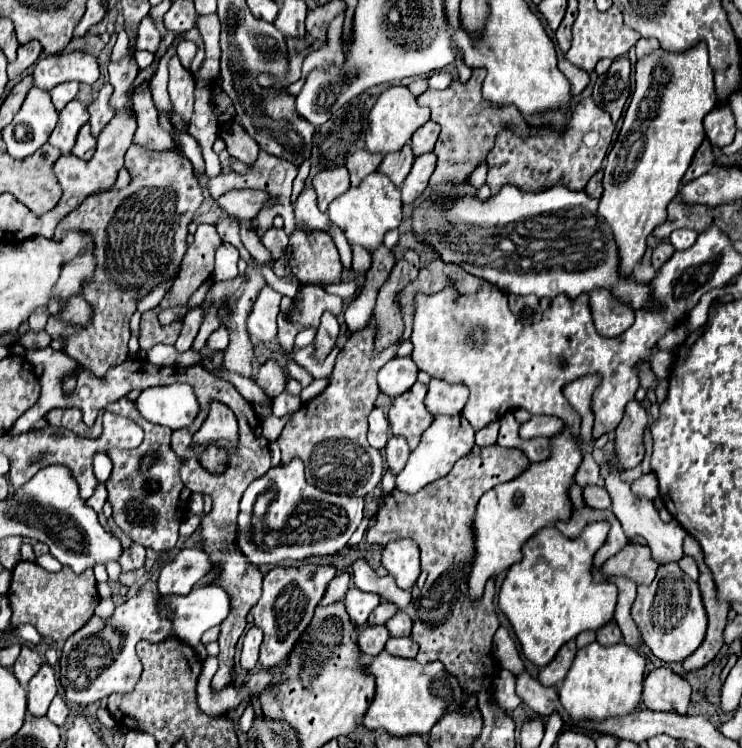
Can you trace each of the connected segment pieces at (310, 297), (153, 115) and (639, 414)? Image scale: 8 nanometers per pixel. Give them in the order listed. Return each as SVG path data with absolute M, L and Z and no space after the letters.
M302 285L302 303L300 307L290 307L288 319L304 327L316 327L324 311L332 315L342 313L342 297L326 293L320 285Z
M142 81L140 85L134 87L132 101L136 107L136 119L138 119L134 143L140 143L144 147L152 147L156 151L160 151L164 147L180 147L176 137L158 125L158 111L152 101L150 81Z
M630 401L624 411L624 419L614 429L616 439L616 457L624 469L634 469L644 459L644 445L642 445L642 433L648 423L648 415L644 407L638 401Z

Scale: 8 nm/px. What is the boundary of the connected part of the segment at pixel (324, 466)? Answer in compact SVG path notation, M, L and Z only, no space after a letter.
M374 325L356 331L348 337L344 349L336 357L336 365L328 387L312 401L304 403L300 411L286 423L278 437L282 461L288 463L292 457L300 457L306 465L308 483L322 491L350 497L364 497L382 479L384 457L380 449L368 445L368 415L374 409L378 389L378 371L396 355L390 347L380 355L374 353Z

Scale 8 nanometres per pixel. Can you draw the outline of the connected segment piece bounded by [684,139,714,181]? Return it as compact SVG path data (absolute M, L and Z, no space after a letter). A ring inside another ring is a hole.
M704 139L702 145L698 147L698 151L696 151L696 155L694 155L694 159L692 159L692 163L690 163L686 175L684 175L684 181L692 181L692 179L696 179L696 177L708 173L708 171L712 169L712 165L714 165L712 145L710 145L708 139Z

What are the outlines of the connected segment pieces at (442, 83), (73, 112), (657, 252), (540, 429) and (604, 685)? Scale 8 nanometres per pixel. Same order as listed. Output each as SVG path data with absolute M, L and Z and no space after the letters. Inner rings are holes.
M436 71L436 73L432 73L430 77L428 77L428 85L430 87L436 87L436 89L444 89L444 87L448 87L448 83L450 83L450 73L448 71Z
M72 101L68 103L62 111L60 111L60 121L56 125L56 129L52 131L48 143L56 149L60 149L64 155L72 151L74 143L76 143L76 135L80 131L80 127L88 121L88 111L86 105L82 105L80 101Z
M662 241L656 249L654 249L654 253L652 253L652 267L658 271L660 269L660 265L664 263L664 261L668 261L670 257L672 257L672 253L674 253L676 249L672 247L672 243L668 243L668 241Z
M532 415L526 423L520 425L520 439L532 439L532 437L552 437L560 433L564 427L564 421L554 415Z
M590 643L578 651L572 665L574 667L568 671L568 677L564 679L564 683L560 687L560 703L574 723L578 723L578 721L604 721L610 717L628 715L630 711L634 711L638 707L646 659L636 647L630 647L626 643L618 643L612 647L602 647L600 643Z

